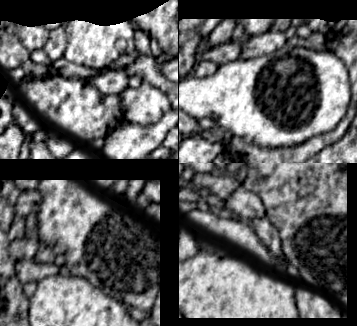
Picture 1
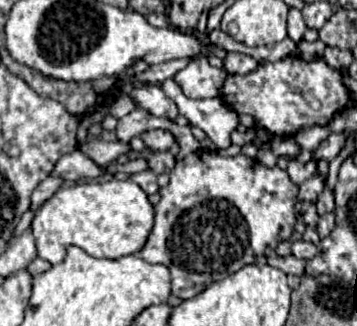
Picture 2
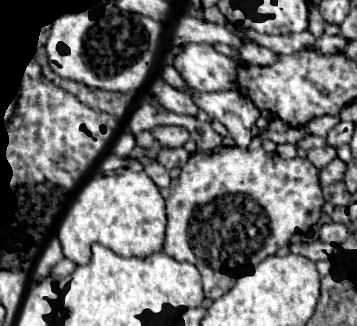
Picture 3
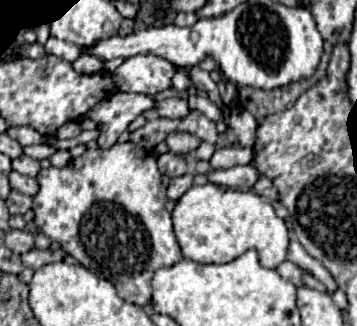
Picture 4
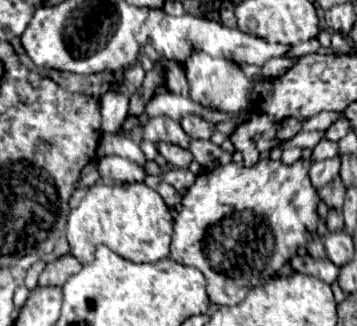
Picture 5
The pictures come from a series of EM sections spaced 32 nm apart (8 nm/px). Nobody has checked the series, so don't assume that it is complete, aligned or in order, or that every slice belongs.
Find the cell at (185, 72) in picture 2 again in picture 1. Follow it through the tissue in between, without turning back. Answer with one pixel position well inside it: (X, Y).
(145, 106)

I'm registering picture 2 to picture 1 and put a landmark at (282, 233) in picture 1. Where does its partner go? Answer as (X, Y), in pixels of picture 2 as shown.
(27, 192)

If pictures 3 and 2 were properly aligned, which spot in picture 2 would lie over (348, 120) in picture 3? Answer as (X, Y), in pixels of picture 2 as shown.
(334, 135)

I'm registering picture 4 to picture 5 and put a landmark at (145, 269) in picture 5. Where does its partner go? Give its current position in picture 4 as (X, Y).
(212, 269)

